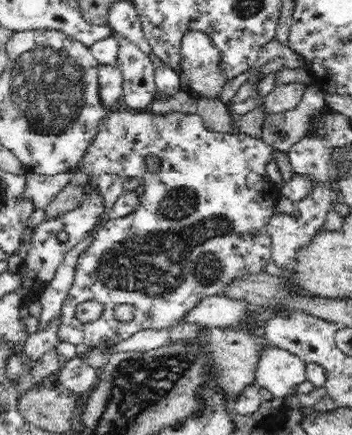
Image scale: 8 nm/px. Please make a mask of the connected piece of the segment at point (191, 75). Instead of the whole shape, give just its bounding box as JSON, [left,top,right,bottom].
[178,28,230,99]

